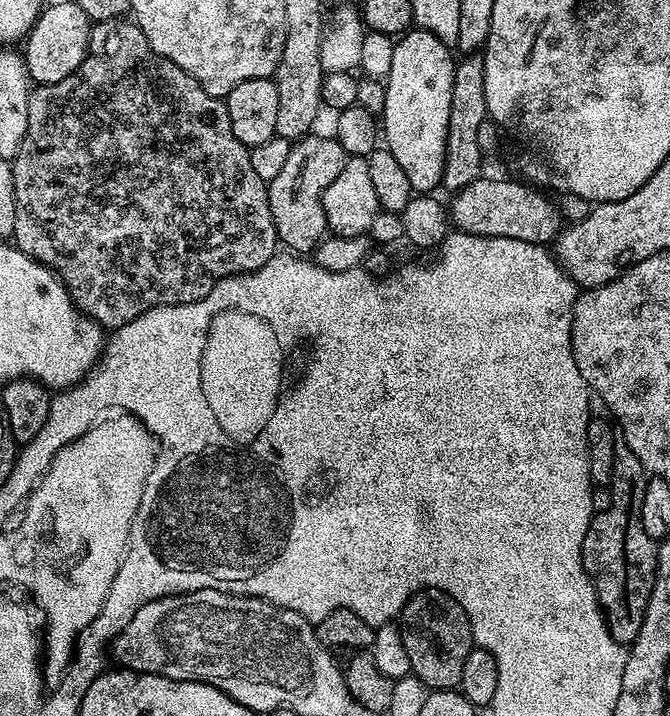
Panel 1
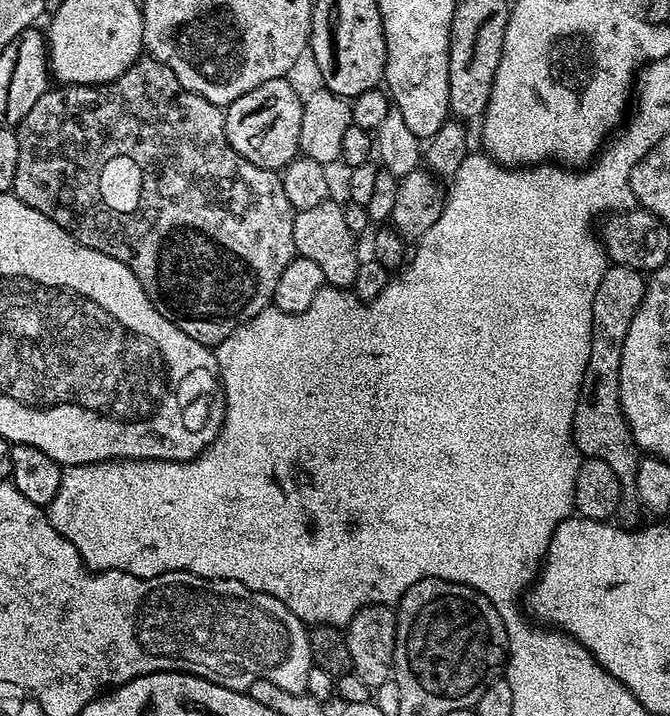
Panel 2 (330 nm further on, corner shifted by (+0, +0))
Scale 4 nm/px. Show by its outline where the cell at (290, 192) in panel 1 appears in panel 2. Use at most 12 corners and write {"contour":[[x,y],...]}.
{"contour":[[335,199],[296,212],[294,246],[325,285],[352,288],[361,257]]}

